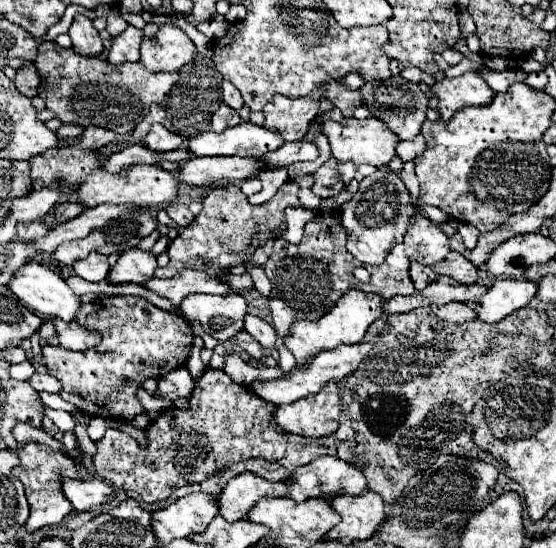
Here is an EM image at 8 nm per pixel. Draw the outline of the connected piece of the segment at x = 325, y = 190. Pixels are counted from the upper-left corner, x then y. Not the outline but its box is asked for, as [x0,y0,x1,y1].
[311,157,345,199]

